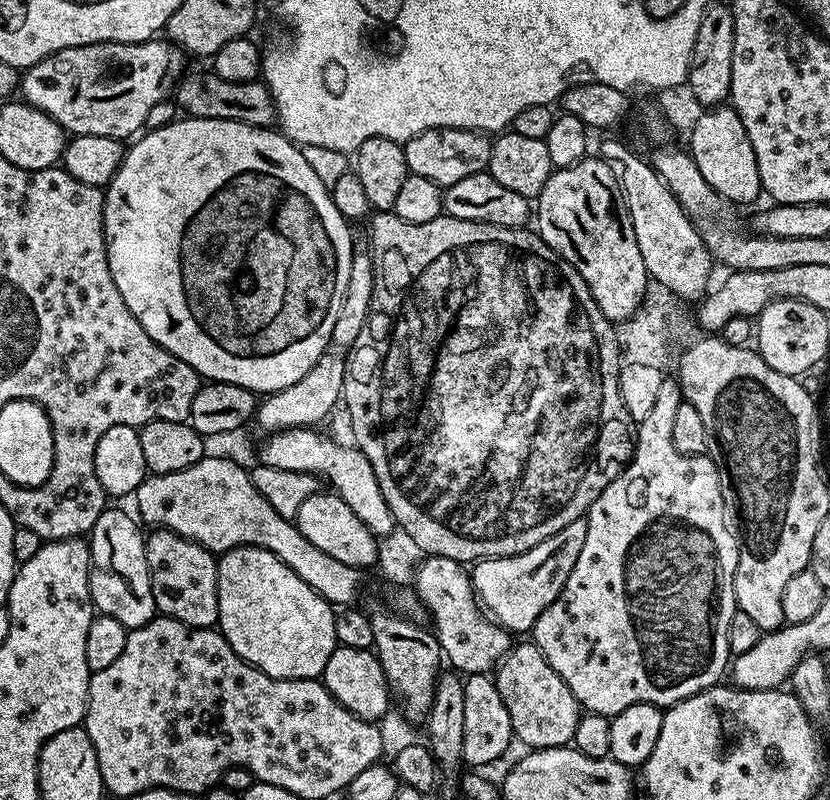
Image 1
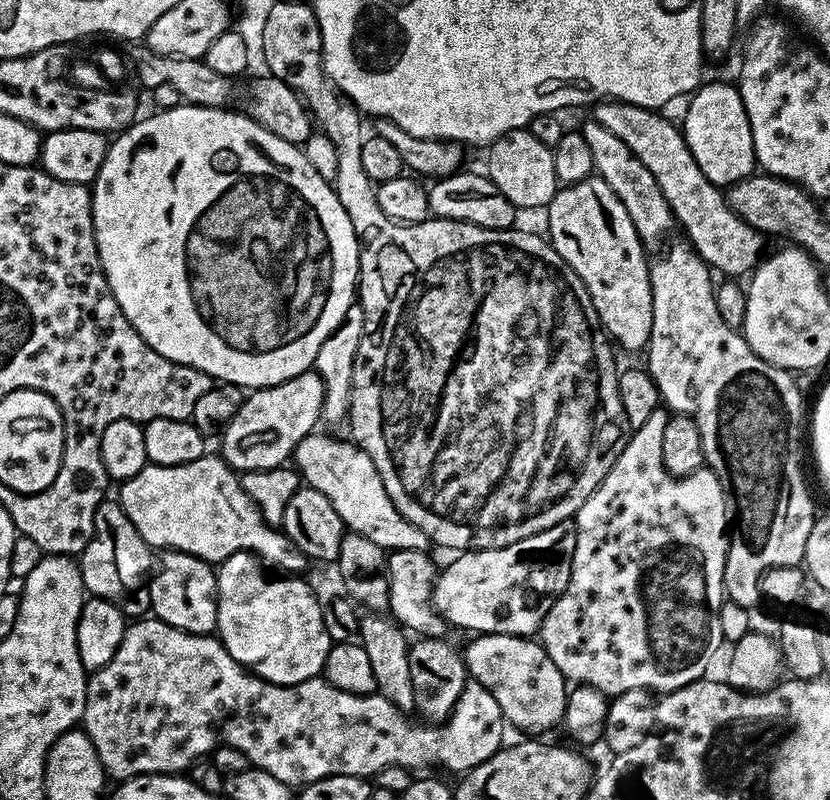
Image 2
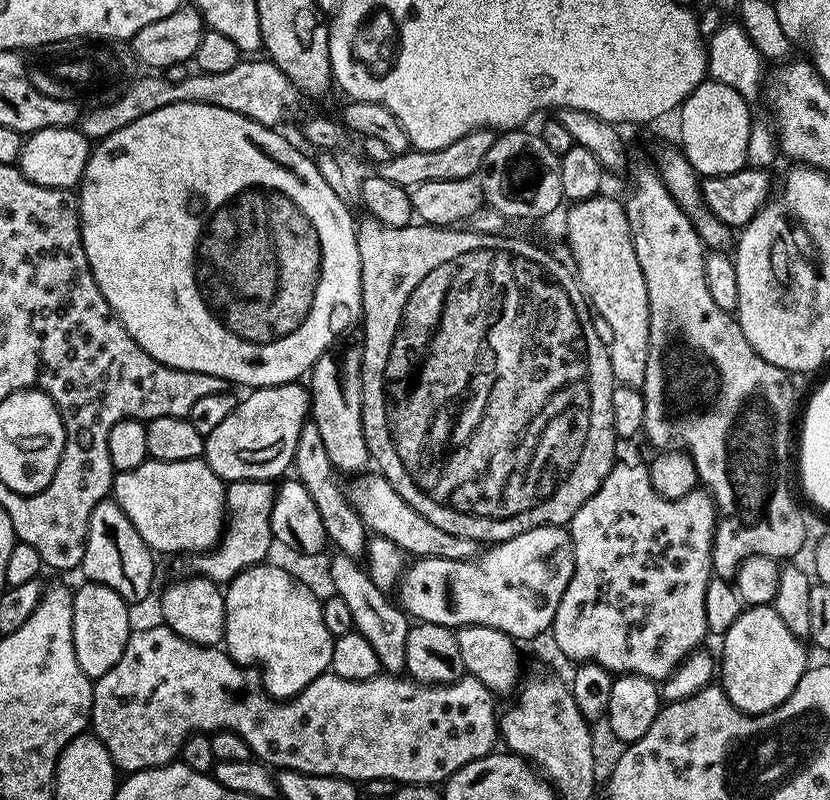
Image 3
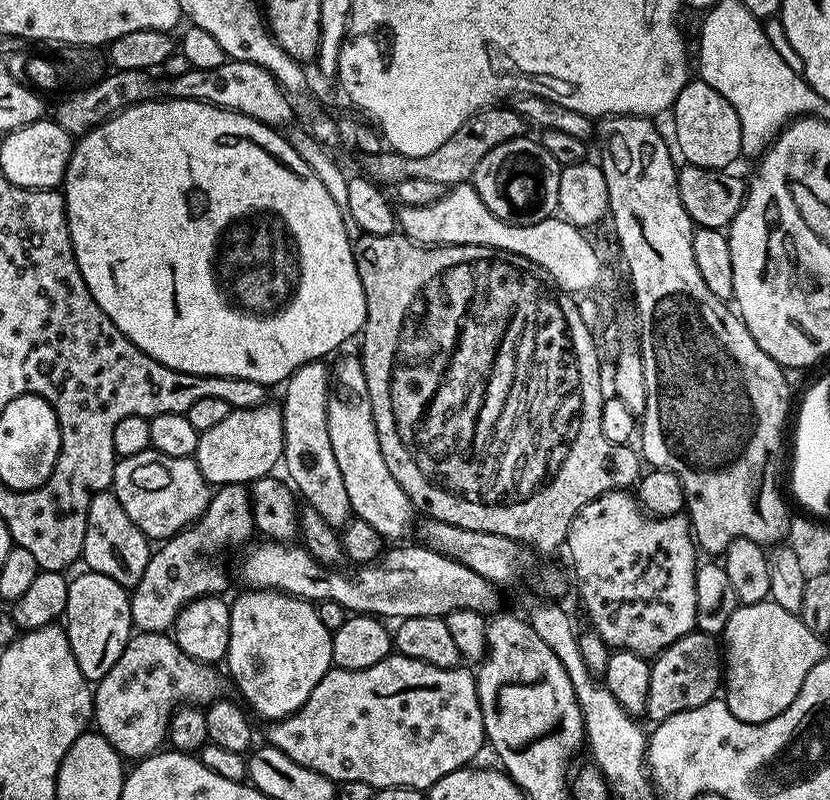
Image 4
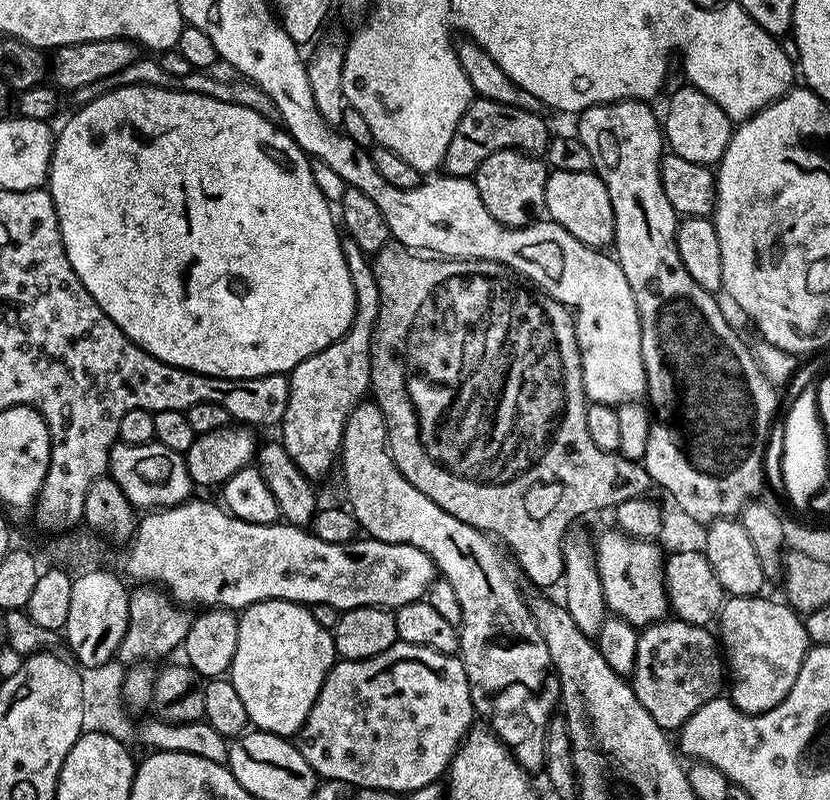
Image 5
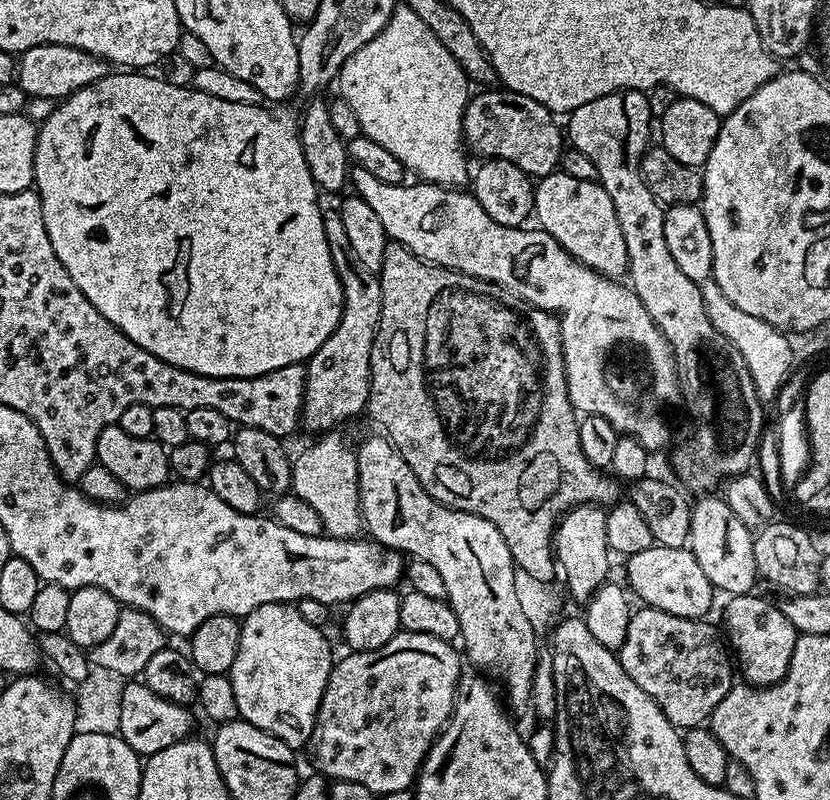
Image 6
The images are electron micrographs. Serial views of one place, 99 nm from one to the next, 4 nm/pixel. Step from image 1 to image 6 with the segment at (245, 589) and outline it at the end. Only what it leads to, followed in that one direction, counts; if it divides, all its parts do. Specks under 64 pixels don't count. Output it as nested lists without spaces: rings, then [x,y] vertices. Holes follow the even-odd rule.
[[[271,600],[269,604],[259,604],[243,613],[238,634],[238,650],[234,654],[230,675],[234,694],[238,694],[238,702],[247,723],[289,742],[303,741],[310,730],[312,715],[328,680],[328,672],[332,669],[334,653],[328,634],[325,629],[314,626],[314,622],[310,622],[310,618],[302,614],[299,606],[286,600]]]

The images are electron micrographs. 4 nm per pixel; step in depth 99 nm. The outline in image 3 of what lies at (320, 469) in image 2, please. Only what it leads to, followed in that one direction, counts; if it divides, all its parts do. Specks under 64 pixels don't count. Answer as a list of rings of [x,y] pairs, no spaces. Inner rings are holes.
[[[360,474],[355,477],[352,485],[347,485],[348,500],[354,506],[354,510],[362,518],[362,522],[368,527],[369,533],[390,538],[394,546],[398,546],[405,554],[412,558],[446,558],[447,560],[471,560],[477,555],[477,541],[470,538],[458,538],[458,534],[449,534],[434,526],[427,518],[422,518],[394,486],[384,476],[379,474]]]

